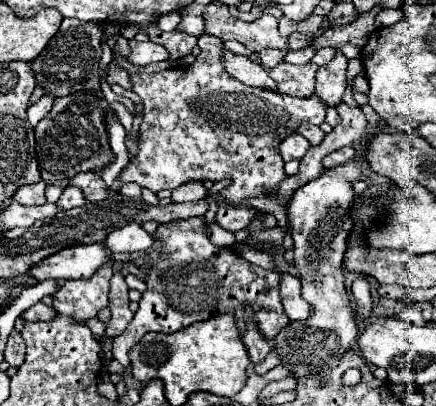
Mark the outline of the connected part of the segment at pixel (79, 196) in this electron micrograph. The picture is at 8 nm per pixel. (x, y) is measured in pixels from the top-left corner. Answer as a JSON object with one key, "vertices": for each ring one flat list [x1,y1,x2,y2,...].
{"vertices":[[68,185,66,189,64,189,64,193,62,193,62,197,58,199,58,205,60,205,60,209,72,209,72,207,82,207,82,205,86,205,88,201,86,201,86,197,84,197,84,193,82,193,82,189,80,187,74,187,74,185]]}

